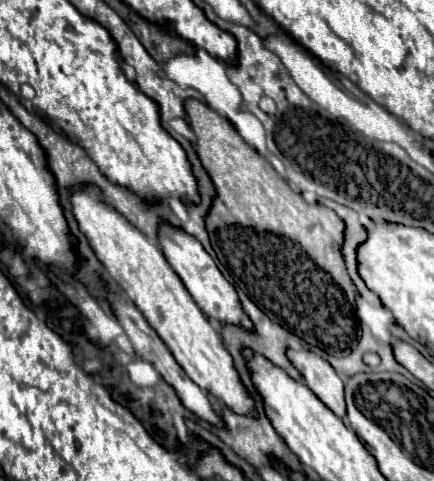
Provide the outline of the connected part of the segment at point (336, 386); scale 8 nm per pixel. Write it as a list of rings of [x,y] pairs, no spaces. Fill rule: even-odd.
[[[288,348],[288,360],[300,372],[304,384],[340,418],[346,418],[344,382],[338,378],[328,360],[312,350]]]

